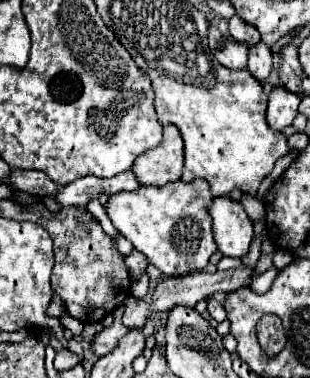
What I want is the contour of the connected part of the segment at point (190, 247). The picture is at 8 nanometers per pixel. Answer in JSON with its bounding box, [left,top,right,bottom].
[106,180,216,276]

